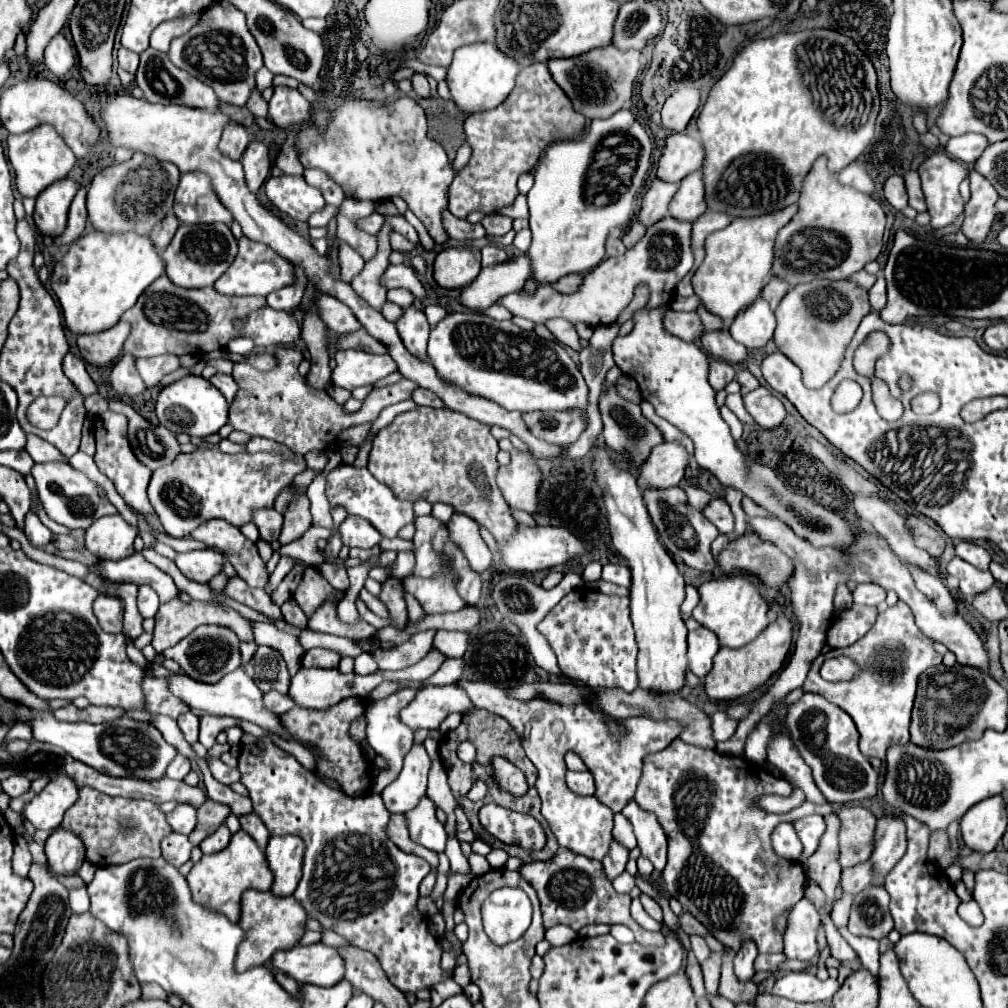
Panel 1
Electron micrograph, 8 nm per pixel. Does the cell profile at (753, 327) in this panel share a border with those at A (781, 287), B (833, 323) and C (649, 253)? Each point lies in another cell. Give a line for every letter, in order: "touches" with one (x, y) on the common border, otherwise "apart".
A: touches (768, 302)
B: touches (776, 324)
C: apart

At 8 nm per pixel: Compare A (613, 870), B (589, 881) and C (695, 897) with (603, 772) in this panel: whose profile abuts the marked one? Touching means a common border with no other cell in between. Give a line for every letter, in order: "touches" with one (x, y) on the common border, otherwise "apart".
A: touches (608, 851)
B: touches (579, 853)
C: touches (645, 758)

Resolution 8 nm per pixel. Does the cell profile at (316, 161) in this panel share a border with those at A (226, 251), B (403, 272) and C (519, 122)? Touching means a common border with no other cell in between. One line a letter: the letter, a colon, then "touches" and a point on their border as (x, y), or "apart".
A: apart
B: apart
C: touches (447, 192)

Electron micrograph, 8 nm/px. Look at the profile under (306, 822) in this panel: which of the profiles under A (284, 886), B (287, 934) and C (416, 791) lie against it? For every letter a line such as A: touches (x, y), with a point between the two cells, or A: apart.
A: touches (302, 857)
B: touches (301, 905)
C: touches (387, 808)

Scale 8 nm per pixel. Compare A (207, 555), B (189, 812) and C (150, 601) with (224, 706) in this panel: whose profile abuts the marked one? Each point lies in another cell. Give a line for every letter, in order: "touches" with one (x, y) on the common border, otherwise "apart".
A: apart
B: apart
C: apart

